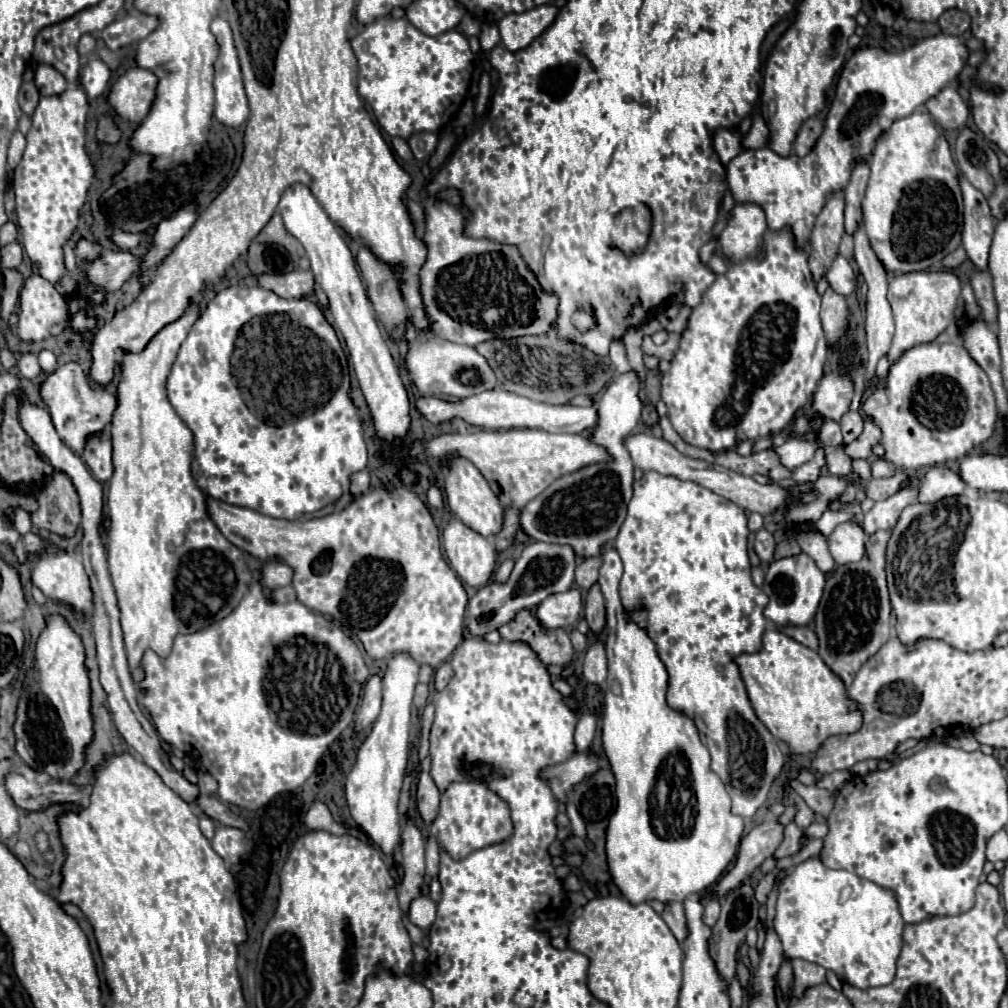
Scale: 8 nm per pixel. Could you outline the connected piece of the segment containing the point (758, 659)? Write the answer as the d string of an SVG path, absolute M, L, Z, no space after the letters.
M775 628L763 634L761 652L741 654L737 664L755 714L777 740L793 750L793 754L813 754L829 736L853 734L863 724L863 712L859 704L849 698L843 680L815 650Z

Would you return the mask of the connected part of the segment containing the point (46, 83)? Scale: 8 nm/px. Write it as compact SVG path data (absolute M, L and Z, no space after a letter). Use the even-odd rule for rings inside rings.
M41 64L35 72L35 86L41 96L55 96L67 90L67 80L53 66Z

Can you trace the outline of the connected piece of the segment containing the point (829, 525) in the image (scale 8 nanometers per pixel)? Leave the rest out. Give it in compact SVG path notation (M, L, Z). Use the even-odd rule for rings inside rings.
M825 510L825 514L821 516L821 520L817 520L817 530L823 532L825 536L829 536L837 524L841 522L847 522L851 520L853 516L851 514L845 514L845 512L833 512L833 510Z

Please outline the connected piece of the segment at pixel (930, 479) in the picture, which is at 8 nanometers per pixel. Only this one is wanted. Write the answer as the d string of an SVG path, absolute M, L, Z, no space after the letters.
M931 466L919 488L919 502L937 502L945 496L959 496L965 490L965 482L957 472L947 466Z

